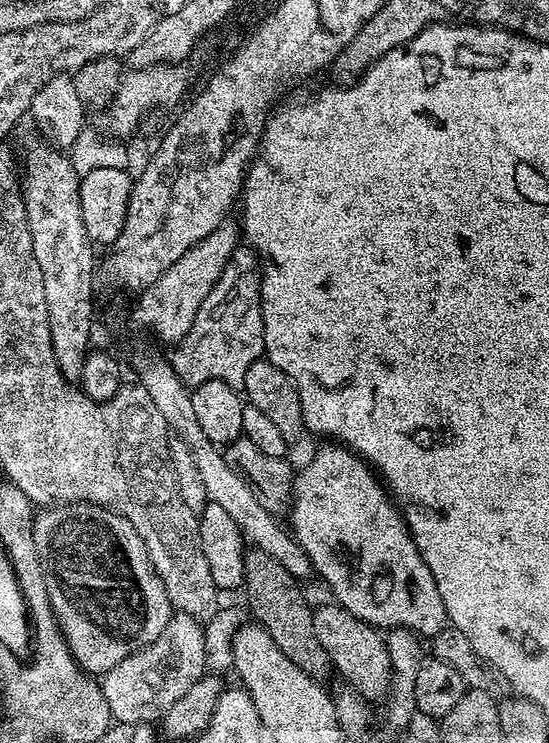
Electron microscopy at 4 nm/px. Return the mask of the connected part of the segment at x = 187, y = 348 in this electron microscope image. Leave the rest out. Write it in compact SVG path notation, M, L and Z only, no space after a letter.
M237 246L220 281L210 290L206 302L194 318L194 326L175 345L170 363L174 374L191 390L202 382L221 380L232 388L244 387L246 370L265 355L264 319L260 309L260 277L262 264L257 253L248 246Z

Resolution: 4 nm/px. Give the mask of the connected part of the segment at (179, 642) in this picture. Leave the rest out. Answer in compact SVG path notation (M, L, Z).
M173 613L154 649L130 654L118 666L105 673L102 687L106 700L128 700L123 725L136 726L139 725L136 724L138 722L154 721L157 723L190 690L194 682L205 675L205 654L203 625L190 616Z

